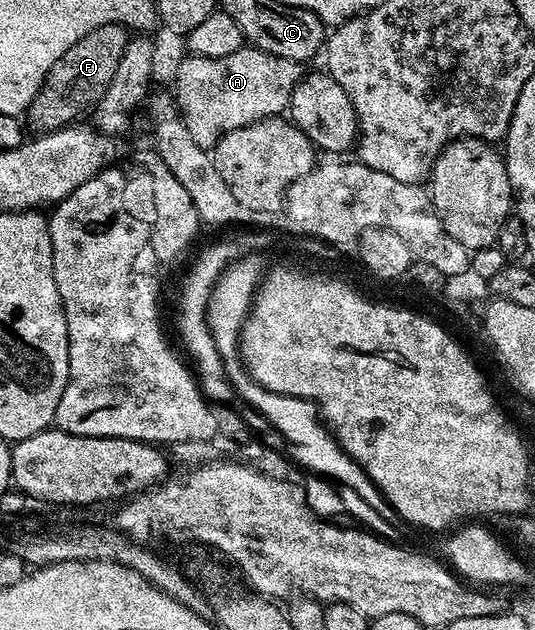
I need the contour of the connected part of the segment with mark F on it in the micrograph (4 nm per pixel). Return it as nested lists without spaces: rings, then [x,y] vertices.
[[[122,24],[99,25],[82,36],[47,73],[42,88],[26,111],[26,118],[31,124],[37,130],[51,132],[77,121],[82,110],[98,102],[100,95],[113,81],[129,37],[129,31]]]

